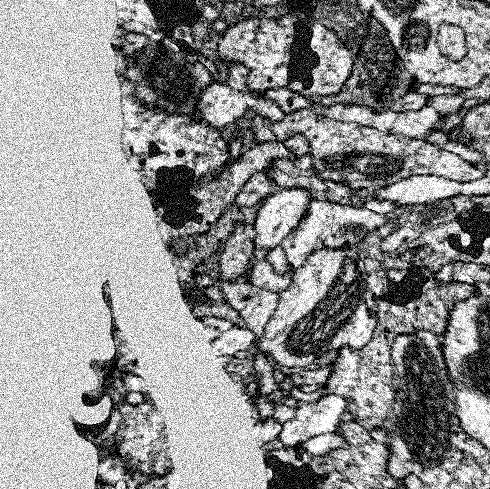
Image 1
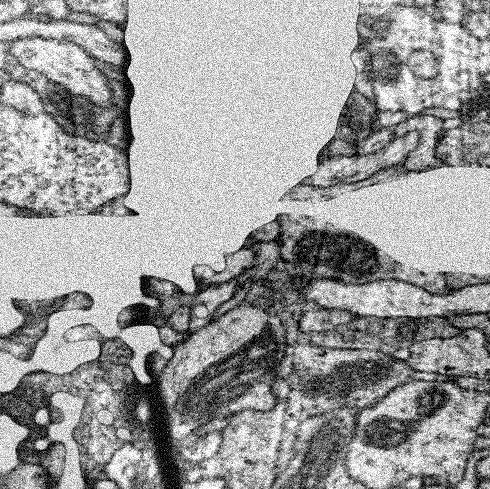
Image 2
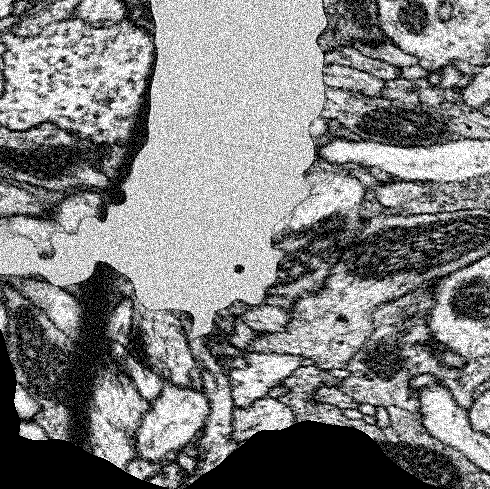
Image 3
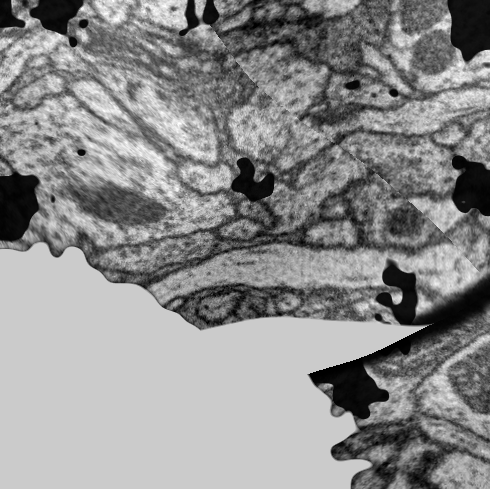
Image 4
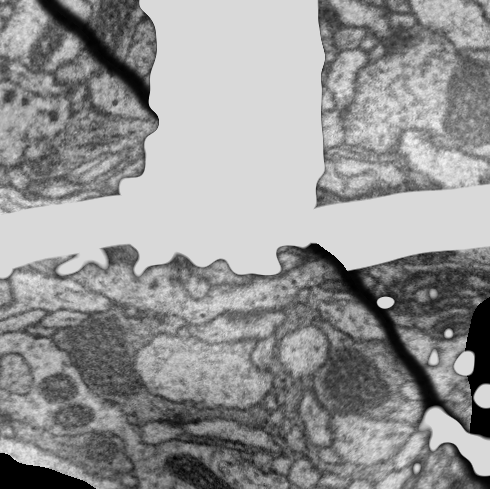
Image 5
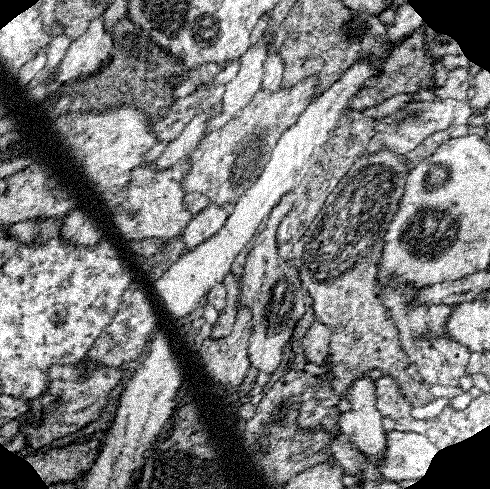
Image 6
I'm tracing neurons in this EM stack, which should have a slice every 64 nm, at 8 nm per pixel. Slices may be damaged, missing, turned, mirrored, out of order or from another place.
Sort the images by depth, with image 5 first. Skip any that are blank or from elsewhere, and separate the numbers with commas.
5, 1, 2, 3, 6, 4

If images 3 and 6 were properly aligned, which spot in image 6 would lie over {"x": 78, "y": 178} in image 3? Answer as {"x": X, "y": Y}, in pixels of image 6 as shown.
{"x": 111, "y": 386}

